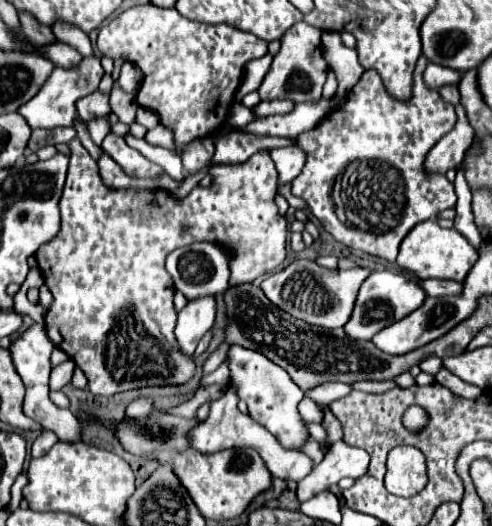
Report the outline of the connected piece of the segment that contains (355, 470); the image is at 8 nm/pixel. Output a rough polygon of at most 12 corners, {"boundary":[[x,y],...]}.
{"boundary":[[334,442],[324,460],[298,482],[298,500],[360,478],[370,456]]}

